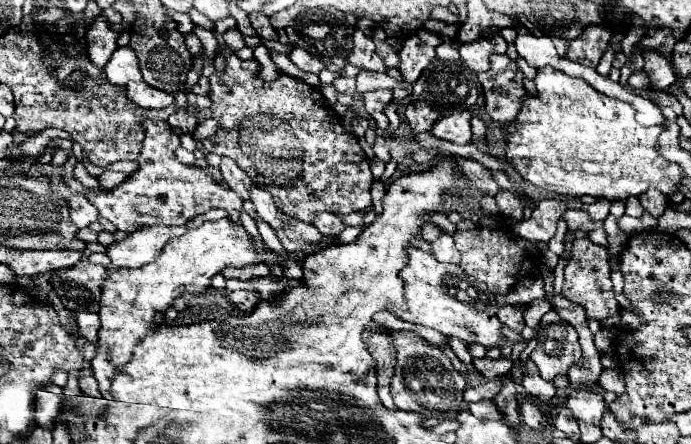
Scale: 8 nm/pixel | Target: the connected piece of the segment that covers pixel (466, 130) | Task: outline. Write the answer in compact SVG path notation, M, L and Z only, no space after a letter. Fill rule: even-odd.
M465 111L465 113L455 113L453 117L443 117L431 131L435 137L465 145L471 141L471 113Z

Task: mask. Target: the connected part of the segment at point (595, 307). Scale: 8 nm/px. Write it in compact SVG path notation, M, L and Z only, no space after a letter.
M575 239L573 241L573 255L565 267L565 283L563 283L563 295L579 305L585 305L587 317L591 319L607 319L611 315L619 313L619 303L613 297L613 285L609 279L611 271L607 265L607 253L603 247L593 245L589 239Z

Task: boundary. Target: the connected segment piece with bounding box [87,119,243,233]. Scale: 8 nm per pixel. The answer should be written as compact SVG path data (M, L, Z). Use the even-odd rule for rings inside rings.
M146 119L143 127L145 137L139 155L139 169L111 191L97 193L97 195L87 193L89 201L93 201L101 217L109 219L119 231L127 231L127 233L133 233L149 225L169 225L169 227L183 225L183 217L187 221L195 215L211 211L211 207L227 209L229 217L233 217L233 221L239 221L243 201L235 191L215 183L203 169L183 165L175 159L173 151L181 143L179 143L179 135L171 131L167 121Z

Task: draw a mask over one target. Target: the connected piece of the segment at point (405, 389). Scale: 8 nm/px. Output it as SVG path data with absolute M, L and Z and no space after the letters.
M395 331L397 365L391 379L391 395L401 411L415 411L425 417L437 417L439 413L459 413L463 411L463 391L467 387L465 377L453 369L451 359L437 347L425 345L417 333Z

